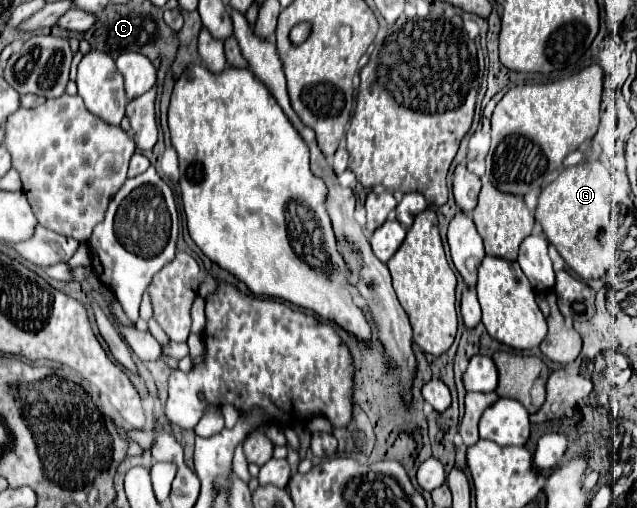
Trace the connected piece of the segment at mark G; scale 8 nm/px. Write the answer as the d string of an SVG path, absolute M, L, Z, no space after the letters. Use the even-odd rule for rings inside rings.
M585 161L575 167L567 167L559 173L559 177L549 183L537 203L535 219L541 223L543 233L549 243L555 245L565 263L581 277L581 279L601 279L615 263L617 251L615 245L607 249L603 245L603 229L607 229L611 215L611 177L603 163Z

